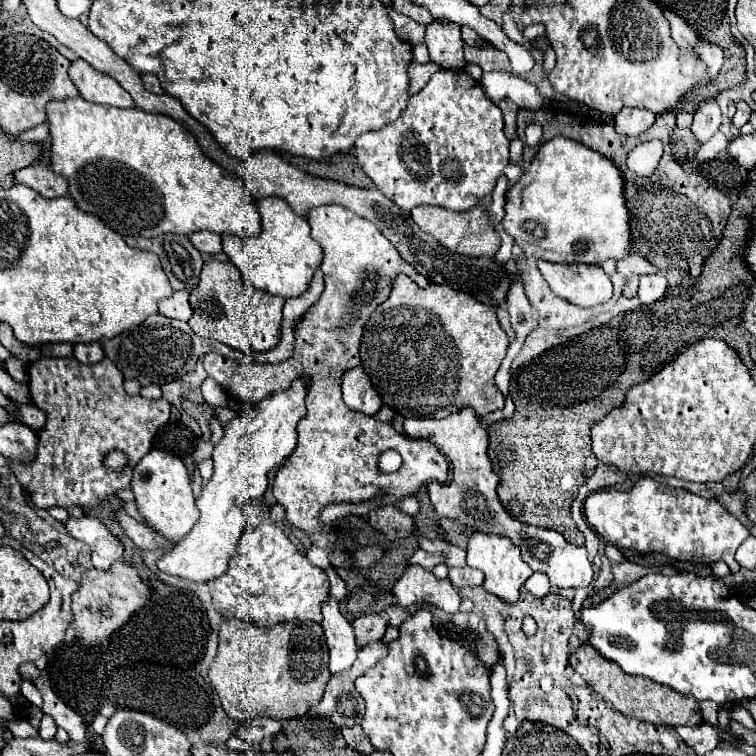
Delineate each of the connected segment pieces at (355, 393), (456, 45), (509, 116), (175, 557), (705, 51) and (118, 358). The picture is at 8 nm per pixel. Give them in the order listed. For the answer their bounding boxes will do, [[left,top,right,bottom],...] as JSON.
[[342,365,382,415],[426,21,466,69],[498,101,518,139],[158,379,306,581],[695,39,724,79],[102,313,208,385]]

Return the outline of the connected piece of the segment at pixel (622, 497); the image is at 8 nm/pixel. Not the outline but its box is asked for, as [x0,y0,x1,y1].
[584,477,750,573]

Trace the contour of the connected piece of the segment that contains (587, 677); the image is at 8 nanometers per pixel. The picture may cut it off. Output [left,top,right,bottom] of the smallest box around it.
[568,643,702,727]

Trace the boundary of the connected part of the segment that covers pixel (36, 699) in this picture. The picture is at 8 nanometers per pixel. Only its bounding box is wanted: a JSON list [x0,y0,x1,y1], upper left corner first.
[20,681,42,707]

